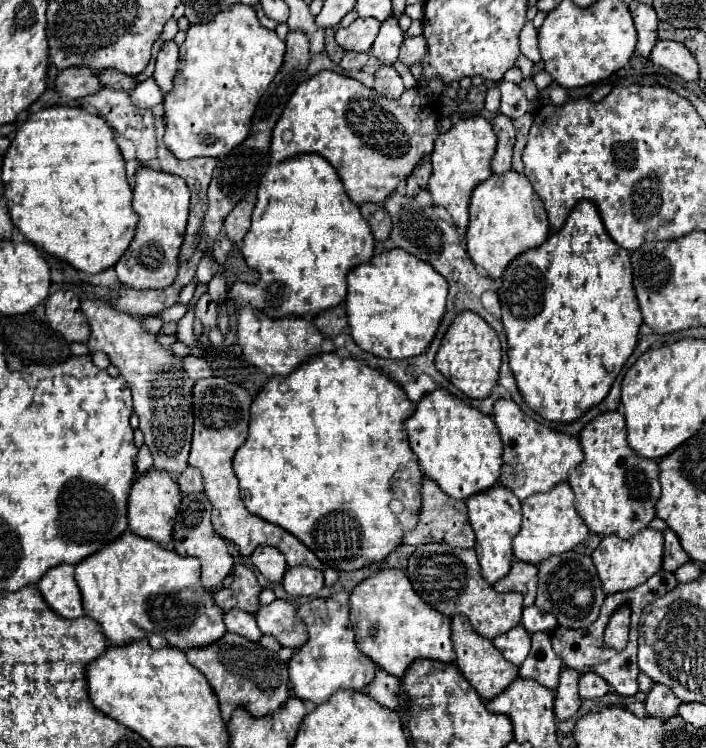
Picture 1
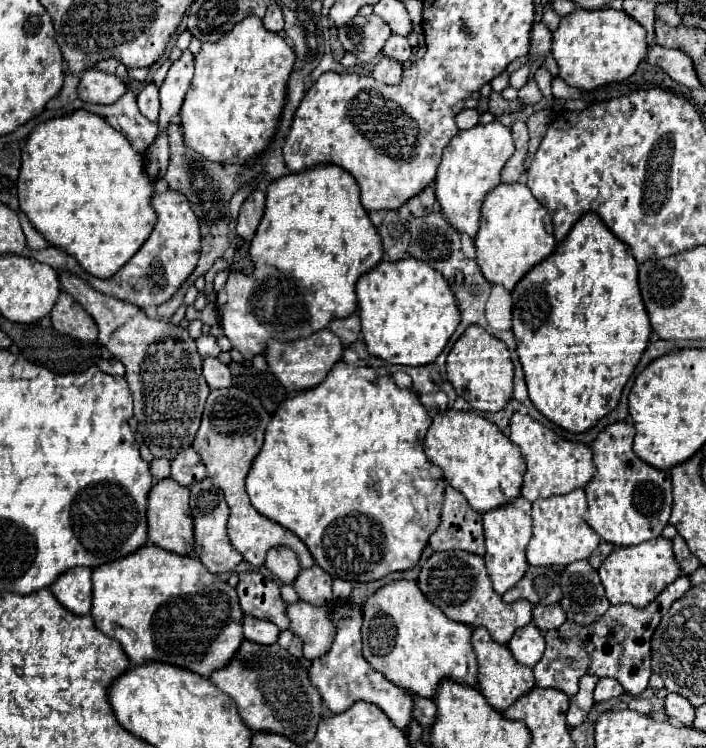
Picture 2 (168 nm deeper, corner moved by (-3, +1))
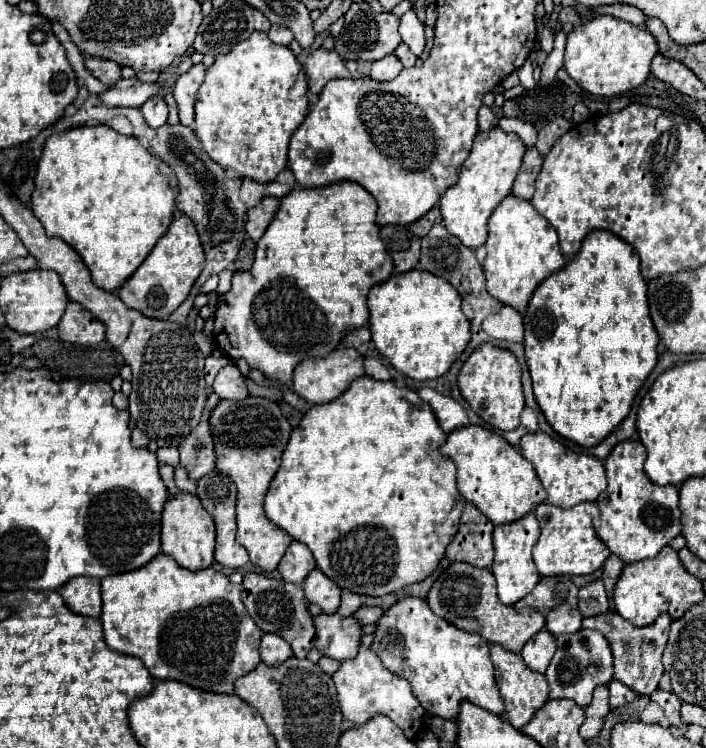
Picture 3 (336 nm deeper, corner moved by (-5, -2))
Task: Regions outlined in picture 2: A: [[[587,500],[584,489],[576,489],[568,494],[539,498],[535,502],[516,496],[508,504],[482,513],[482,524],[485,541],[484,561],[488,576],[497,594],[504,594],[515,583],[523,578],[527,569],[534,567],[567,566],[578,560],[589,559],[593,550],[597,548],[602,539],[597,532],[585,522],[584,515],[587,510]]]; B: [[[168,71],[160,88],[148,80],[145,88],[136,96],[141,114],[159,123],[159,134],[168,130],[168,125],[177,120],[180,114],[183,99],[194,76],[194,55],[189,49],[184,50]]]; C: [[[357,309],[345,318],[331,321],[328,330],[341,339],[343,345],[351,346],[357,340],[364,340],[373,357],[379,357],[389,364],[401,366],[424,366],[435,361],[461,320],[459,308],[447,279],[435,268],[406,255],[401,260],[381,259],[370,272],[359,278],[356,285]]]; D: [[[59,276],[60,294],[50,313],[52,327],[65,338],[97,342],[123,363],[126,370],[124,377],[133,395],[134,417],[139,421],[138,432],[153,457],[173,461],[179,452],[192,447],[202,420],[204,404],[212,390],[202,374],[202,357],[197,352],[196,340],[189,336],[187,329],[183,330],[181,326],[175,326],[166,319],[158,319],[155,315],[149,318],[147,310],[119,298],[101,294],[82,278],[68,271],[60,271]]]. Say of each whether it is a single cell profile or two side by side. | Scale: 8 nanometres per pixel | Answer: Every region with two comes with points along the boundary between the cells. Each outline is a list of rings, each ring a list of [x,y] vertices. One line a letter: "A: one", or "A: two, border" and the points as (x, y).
A: two, border (532, 503), (531, 534), (525, 547), (526, 562), (531, 567)
B: two, border (159, 88), (159, 113), (157, 120)
C: two, border (357, 310), (360, 324), (361, 338)
D: two, border (61, 289), (66, 291), (92, 318), (97, 329), (97, 341)

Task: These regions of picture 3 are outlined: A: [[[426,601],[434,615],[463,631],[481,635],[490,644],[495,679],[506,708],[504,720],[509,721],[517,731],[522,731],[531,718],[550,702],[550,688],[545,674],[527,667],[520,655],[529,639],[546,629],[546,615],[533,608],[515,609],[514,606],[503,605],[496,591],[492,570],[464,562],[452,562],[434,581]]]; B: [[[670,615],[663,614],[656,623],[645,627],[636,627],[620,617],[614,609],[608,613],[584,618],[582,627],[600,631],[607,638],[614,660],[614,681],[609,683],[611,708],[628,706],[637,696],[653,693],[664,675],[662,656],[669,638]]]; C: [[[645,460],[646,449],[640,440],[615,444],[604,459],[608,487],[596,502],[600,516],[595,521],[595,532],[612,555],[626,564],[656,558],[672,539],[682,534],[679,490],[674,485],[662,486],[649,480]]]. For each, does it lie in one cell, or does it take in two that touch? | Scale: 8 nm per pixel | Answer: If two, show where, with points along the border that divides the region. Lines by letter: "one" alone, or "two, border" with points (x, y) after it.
A: two, border (490, 644), (499, 644), (505, 649), (519, 654)
B: two, border (614, 680), (620, 680), (638, 695)
C: one

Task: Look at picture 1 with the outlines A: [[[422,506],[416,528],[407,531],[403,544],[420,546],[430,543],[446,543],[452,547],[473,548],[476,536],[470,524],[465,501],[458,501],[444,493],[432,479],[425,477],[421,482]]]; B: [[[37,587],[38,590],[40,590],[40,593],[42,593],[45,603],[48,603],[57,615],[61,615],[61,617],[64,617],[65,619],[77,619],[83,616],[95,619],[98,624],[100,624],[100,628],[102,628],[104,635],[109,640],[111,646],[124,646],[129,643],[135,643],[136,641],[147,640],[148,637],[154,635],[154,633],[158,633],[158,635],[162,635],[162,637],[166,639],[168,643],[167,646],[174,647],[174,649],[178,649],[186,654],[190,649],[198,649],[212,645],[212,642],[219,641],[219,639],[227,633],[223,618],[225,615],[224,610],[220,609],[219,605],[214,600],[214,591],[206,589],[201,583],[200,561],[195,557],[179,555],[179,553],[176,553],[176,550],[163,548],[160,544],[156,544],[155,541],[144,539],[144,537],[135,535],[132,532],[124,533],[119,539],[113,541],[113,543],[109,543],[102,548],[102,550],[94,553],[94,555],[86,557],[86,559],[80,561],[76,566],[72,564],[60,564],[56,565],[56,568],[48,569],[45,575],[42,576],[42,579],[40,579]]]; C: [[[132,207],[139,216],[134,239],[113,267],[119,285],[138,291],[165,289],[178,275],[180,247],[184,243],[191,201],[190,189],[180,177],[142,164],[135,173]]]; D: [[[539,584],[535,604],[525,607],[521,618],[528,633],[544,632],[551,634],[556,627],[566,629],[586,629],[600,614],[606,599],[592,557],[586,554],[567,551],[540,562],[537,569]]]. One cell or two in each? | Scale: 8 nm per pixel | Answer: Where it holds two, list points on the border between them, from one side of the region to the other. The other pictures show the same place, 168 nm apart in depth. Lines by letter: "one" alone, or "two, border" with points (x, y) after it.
A: one
B: two, border (74, 566), (74, 578), (81, 595), (83, 613), (85, 615)
C: one
D: two, border (535, 604), (536, 607), (549, 612), (559, 625)

